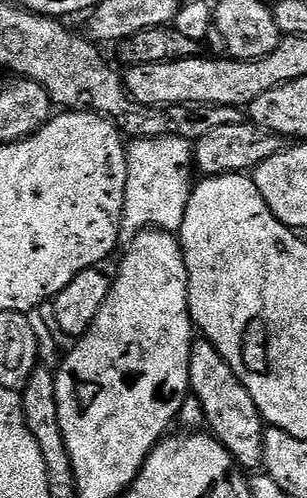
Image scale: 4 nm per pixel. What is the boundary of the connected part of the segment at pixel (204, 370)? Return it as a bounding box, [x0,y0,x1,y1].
[189,341,263,473]

